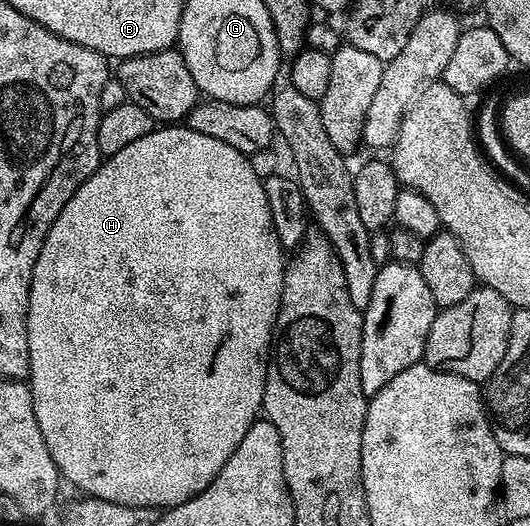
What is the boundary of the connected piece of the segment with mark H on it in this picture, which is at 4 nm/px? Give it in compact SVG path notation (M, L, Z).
M165 124L147 136L139 136L139 140L127 144L127 148L108 155L102 161L101 167L94 172L85 183L67 200L67 204L59 212L57 219L51 224L47 236L43 240L43 248L39 248L39 256L35 260L35 268L31 276L29 289L29 307L27 308L27 348L29 349L29 391L33 397L35 420L39 420L39 432L43 432L43 440L55 460L57 469L64 481L81 489L82 495L99 500L107 500L111 504L124 506L151 506L168 508L178 506L191 500L199 492L215 480L217 473L227 464L227 456L239 448L239 440L247 436L247 428L258 421L262 413L263 392L265 391L265 368L271 353L271 343L275 333L277 309L281 307L281 290L285 287L285 267L287 265L286 251L281 249L279 236L275 232L275 224L271 224L271 208L267 204L265 183L255 172L252 161L246 155L240 154L231 144L223 144L223 140L215 140L215 136L203 136L203 132L195 132L188 124Z

